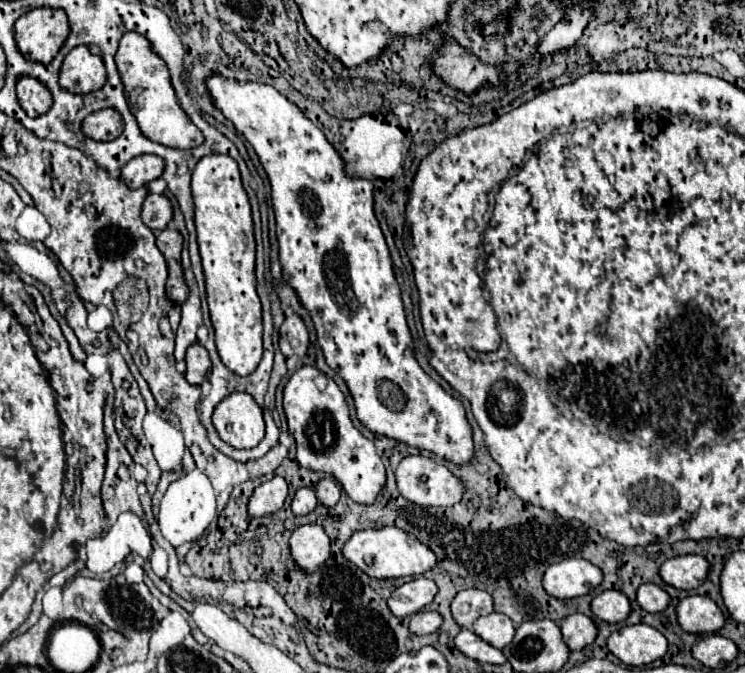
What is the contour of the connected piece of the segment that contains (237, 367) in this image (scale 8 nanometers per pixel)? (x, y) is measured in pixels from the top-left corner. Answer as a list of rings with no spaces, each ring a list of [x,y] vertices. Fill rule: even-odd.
[[[229,155],[201,157],[191,179],[195,199],[195,227],[203,261],[209,313],[221,361],[237,375],[257,369],[263,355],[261,301],[255,281],[255,239],[249,197],[243,189],[237,161]]]

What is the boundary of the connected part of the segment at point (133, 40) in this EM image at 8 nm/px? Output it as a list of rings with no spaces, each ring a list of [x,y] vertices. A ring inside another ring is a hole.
[[[135,31],[125,33],[121,37],[115,63],[125,85],[129,107],[145,137],[161,145],[177,147],[177,149],[193,149],[203,143],[203,133],[199,133],[199,129],[193,125],[187,113],[183,113],[183,107],[179,105],[179,99],[175,97],[167,63],[151,49],[151,43],[147,41],[147,37]]]

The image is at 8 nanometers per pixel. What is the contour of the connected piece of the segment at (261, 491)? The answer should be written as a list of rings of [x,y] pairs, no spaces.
[[[275,475],[273,479],[255,487],[247,505],[247,513],[249,517],[271,515],[283,507],[285,499],[287,499],[287,483],[283,477]]]

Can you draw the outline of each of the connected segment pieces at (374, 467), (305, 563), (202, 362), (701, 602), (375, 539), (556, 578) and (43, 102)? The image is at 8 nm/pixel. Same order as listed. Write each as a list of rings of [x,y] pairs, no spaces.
[[[303,365],[291,375],[283,389],[283,409],[287,415],[289,431],[297,441],[297,461],[303,467],[335,477],[353,501],[373,503],[377,493],[385,485],[383,461],[377,455],[373,441],[369,441],[359,429],[355,429],[349,417],[347,401],[337,383],[329,381],[321,391],[313,383],[315,375],[319,375],[319,369]]]
[[[317,523],[299,525],[293,531],[289,543],[291,543],[291,555],[295,563],[307,573],[313,573],[331,555],[331,541],[325,529]]]
[[[201,343],[191,345],[191,349],[187,349],[185,361],[187,361],[187,371],[185,371],[187,381],[191,385],[201,385],[211,373],[211,359],[207,349]]]
[[[691,595],[677,605],[677,621],[689,633],[717,633],[725,625],[719,605],[705,595]]]
[[[385,525],[379,529],[363,529],[355,531],[351,539],[343,547],[343,555],[355,563],[359,569],[363,569],[369,577],[375,579],[391,579],[391,577],[405,577],[405,575],[421,575],[425,571],[431,571],[439,559],[427,545],[423,545],[415,535],[395,527]]]
[[[563,559],[547,567],[543,587],[557,599],[573,599],[587,595],[603,581],[603,571],[585,559]]]
[[[27,75],[21,77],[17,83],[17,97],[29,117],[33,117],[33,111],[37,115],[47,113],[51,107],[51,101],[53,101],[51,91],[39,79],[27,77]]]

